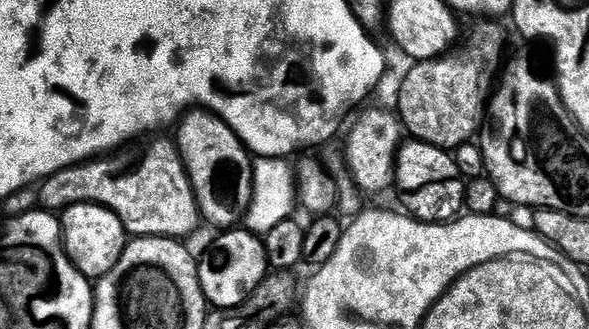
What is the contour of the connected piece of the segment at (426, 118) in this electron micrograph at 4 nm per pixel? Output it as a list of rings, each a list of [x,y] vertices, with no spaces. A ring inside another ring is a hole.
[[[478,21],[475,23],[478,24],[467,33],[466,40],[458,48],[455,46],[449,53],[440,55],[436,59],[423,59],[415,62],[411,66],[414,68],[403,77],[402,84],[398,87],[396,114],[402,120],[402,126],[407,136],[453,152],[454,147],[464,146],[474,134],[475,138],[483,130],[488,119],[488,108],[496,91],[496,80],[499,78],[504,67],[504,60],[507,58],[506,35],[502,32],[501,25],[498,24],[501,22]]]

